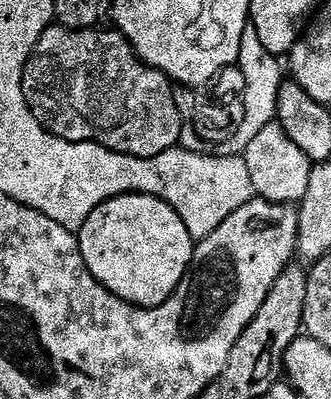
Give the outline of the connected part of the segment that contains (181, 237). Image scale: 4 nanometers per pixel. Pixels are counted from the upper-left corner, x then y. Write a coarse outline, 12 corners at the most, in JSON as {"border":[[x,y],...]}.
{"border":[[124,193],[91,211],[87,271],[141,309],[193,263],[166,201]]}

